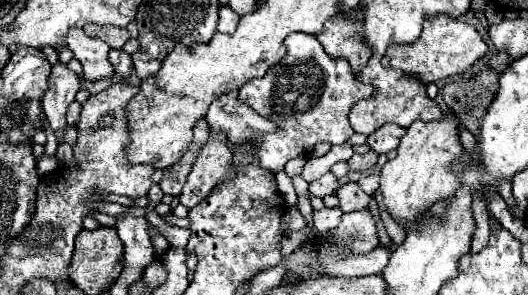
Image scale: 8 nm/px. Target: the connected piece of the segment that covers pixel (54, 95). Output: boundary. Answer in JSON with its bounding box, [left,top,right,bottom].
[42,63,80,143]

